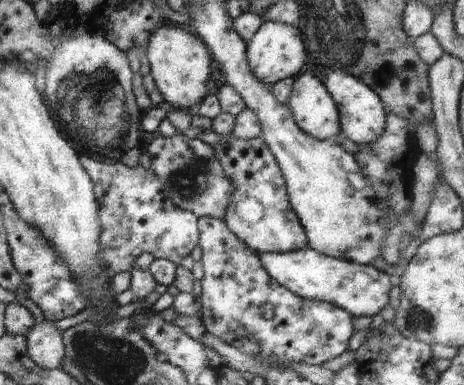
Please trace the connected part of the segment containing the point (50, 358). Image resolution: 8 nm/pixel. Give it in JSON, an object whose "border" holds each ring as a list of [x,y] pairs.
{"border":[[[44,320],[40,324],[35,324],[26,336],[28,356],[40,368],[57,369],[61,368],[61,361],[65,358],[65,346],[63,334],[53,323]]]}

